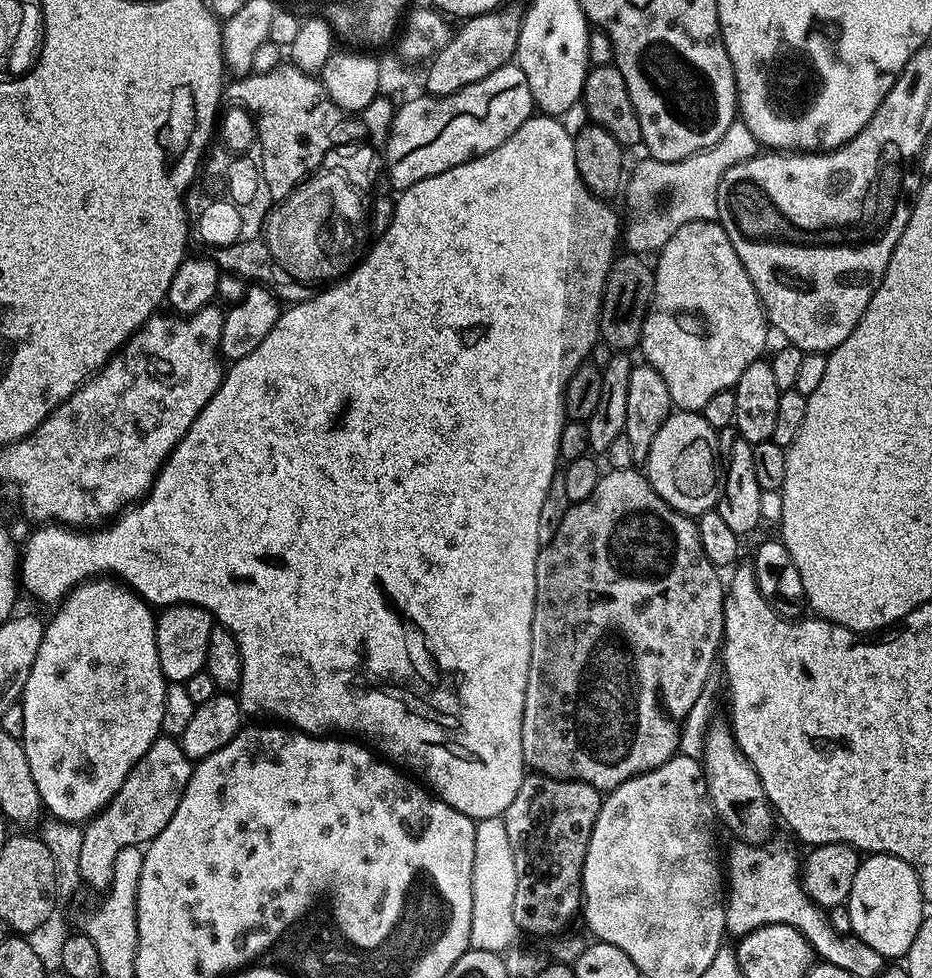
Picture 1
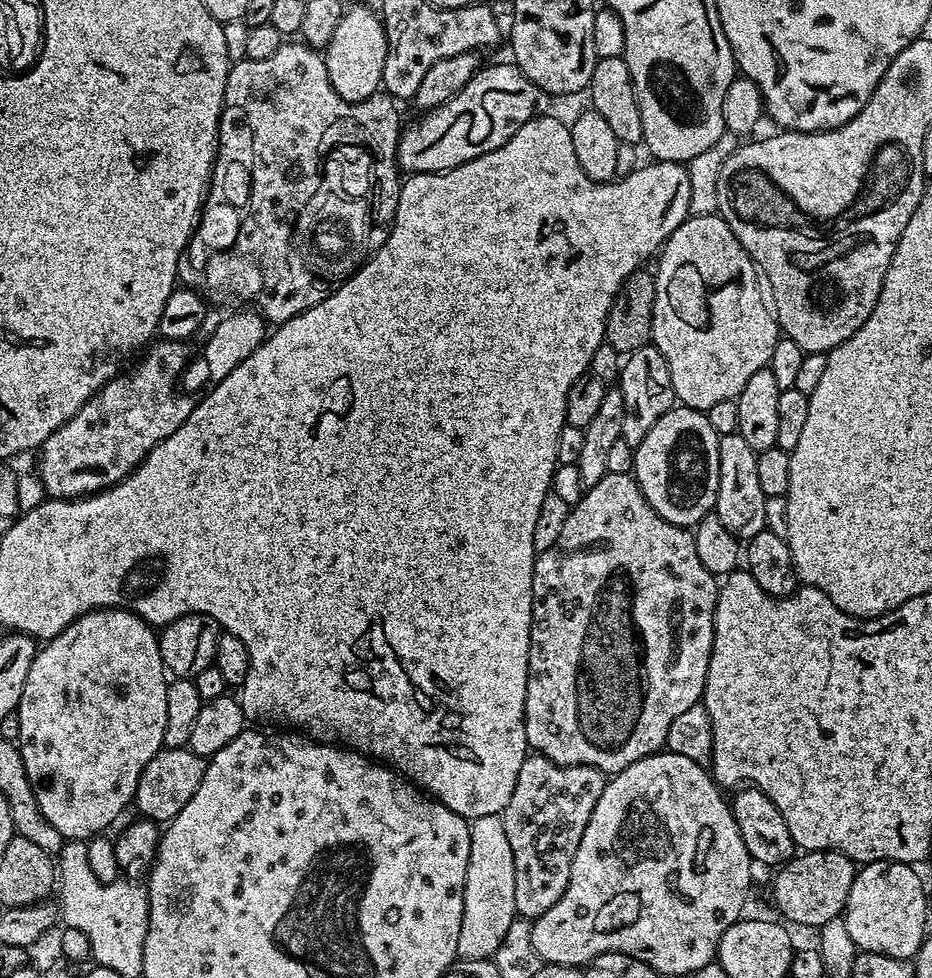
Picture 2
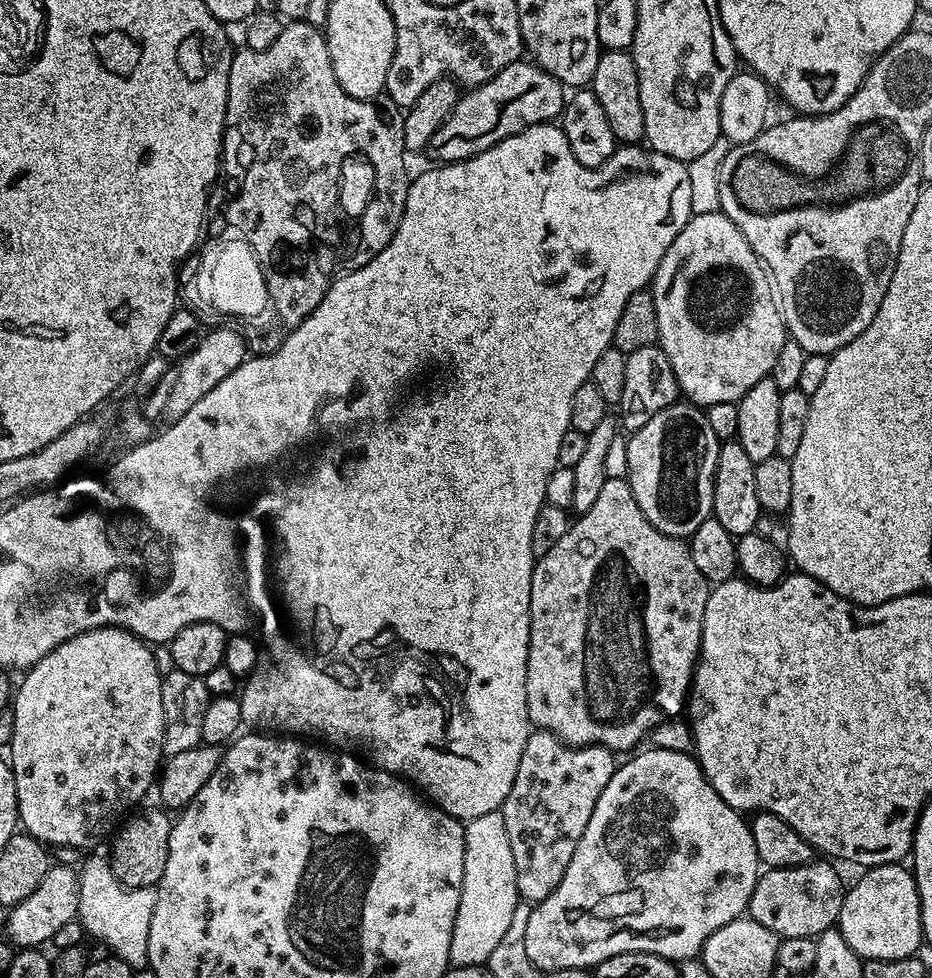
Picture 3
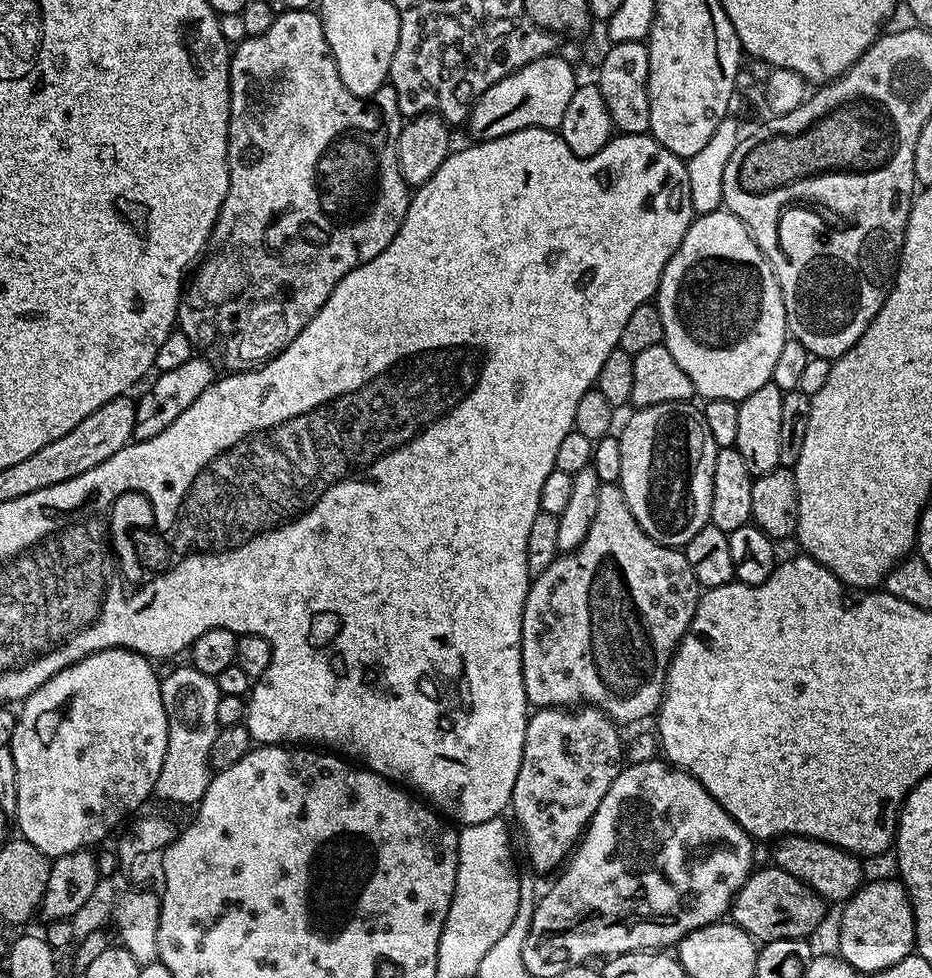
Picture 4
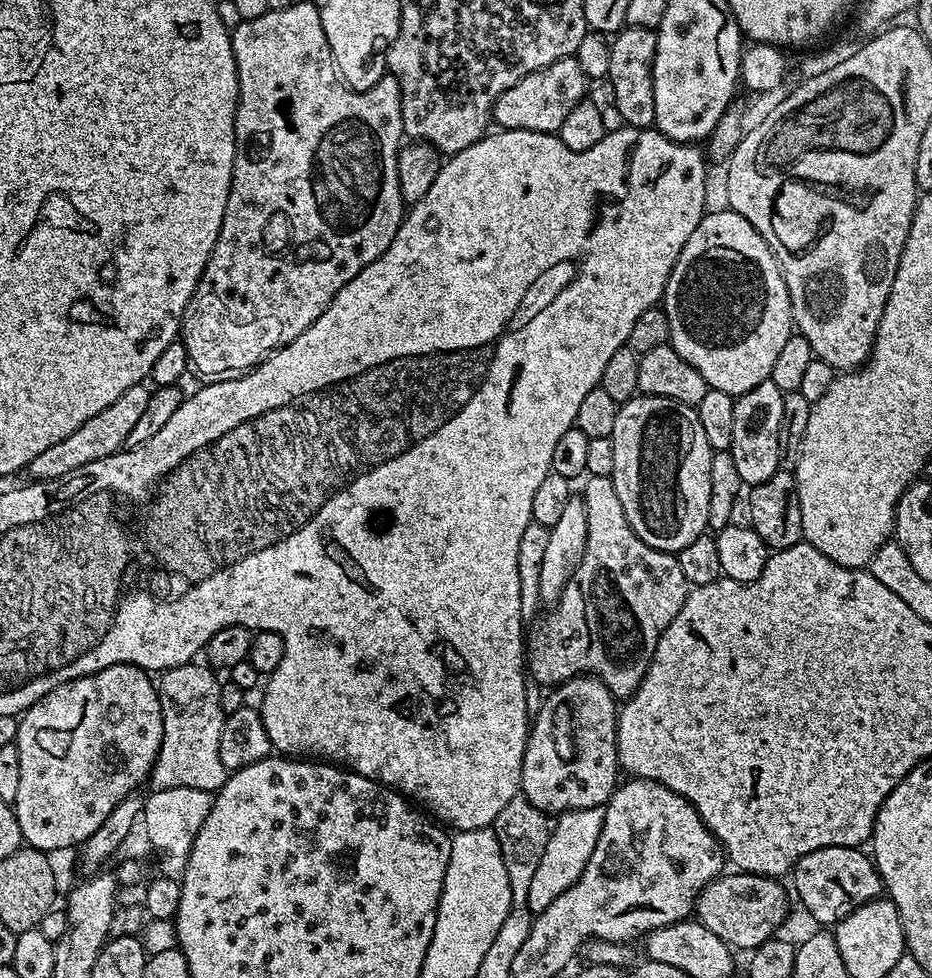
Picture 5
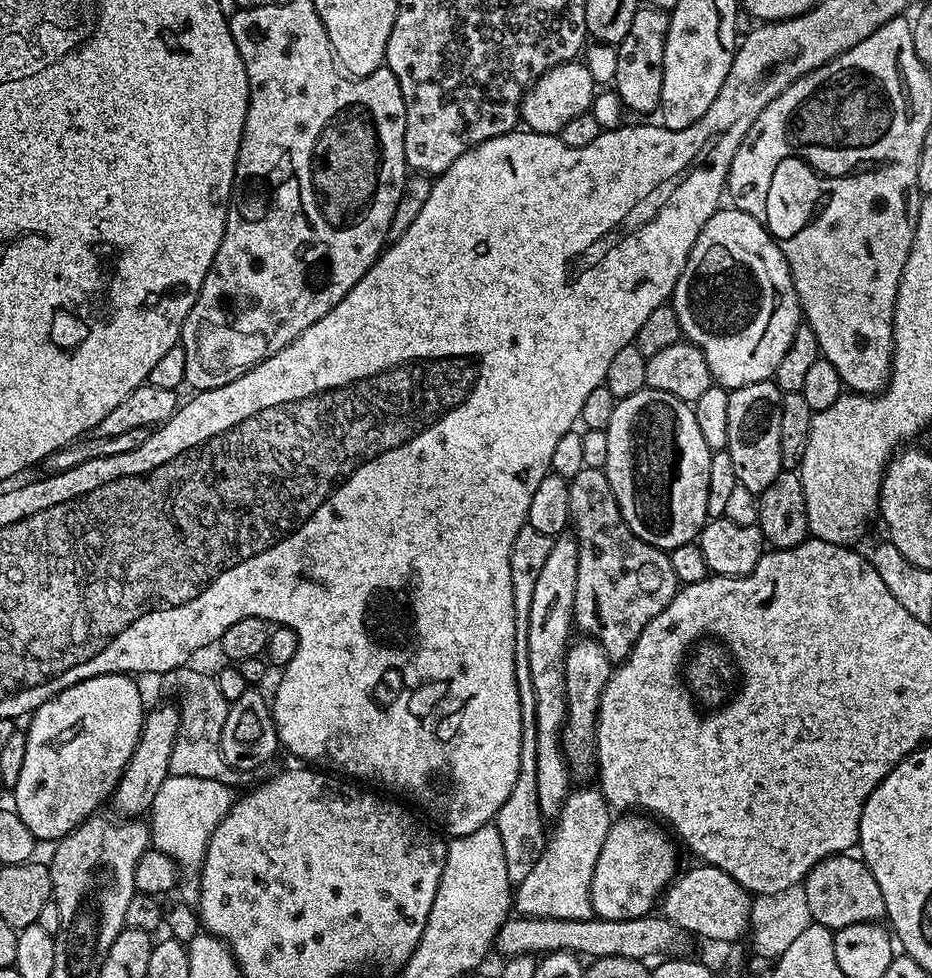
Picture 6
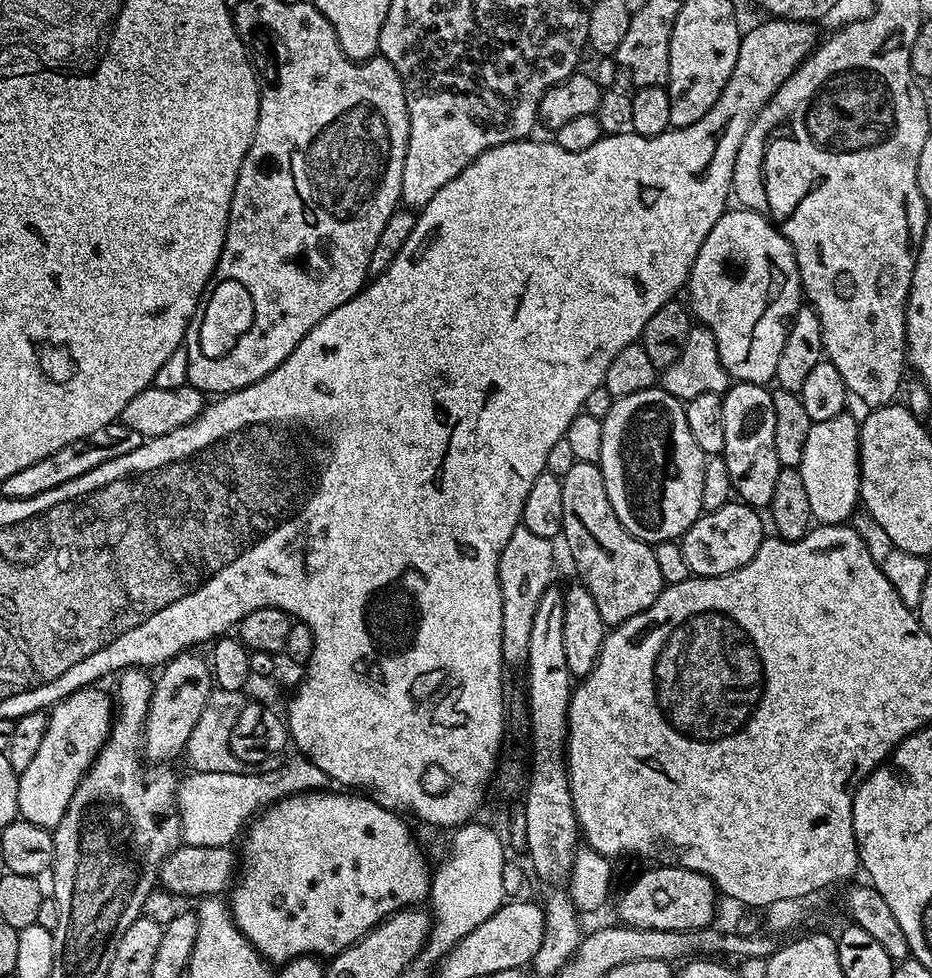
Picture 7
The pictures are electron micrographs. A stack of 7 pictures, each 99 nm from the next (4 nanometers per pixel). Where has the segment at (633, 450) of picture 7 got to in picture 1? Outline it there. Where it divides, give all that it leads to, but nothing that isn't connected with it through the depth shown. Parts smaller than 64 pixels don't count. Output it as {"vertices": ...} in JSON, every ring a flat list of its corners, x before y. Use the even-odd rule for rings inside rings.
{"vertices":[[673,411,664,419,664,425,654,434,646,457,646,475,653,490,676,512,699,518,704,512,713,511,718,504,718,432,706,422,700,412]]}

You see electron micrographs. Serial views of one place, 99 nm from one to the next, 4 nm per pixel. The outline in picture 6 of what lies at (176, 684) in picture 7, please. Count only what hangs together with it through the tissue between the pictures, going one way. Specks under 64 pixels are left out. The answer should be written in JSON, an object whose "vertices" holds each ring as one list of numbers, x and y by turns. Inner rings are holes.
{"vertices":[[175,703,164,704,161,708,147,709,142,726,142,734,138,738,138,746,134,746,134,754,130,754,130,762,126,762,126,770,118,782,116,791,110,797,110,808,120,818,140,818,151,810,154,798,167,780,170,772,170,756,174,749,174,740,178,735,179,707]]}

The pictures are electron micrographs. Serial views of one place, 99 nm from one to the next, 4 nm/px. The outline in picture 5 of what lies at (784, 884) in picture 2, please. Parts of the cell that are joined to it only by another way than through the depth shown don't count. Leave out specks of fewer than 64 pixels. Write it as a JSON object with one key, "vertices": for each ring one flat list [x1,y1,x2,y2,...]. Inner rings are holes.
{"vertices":[[739,870,733,873,733,876,717,876,701,890,700,897,696,899,694,916,706,926,706,930,718,934,729,948,753,950,766,943,790,913,788,896,779,879]]}

